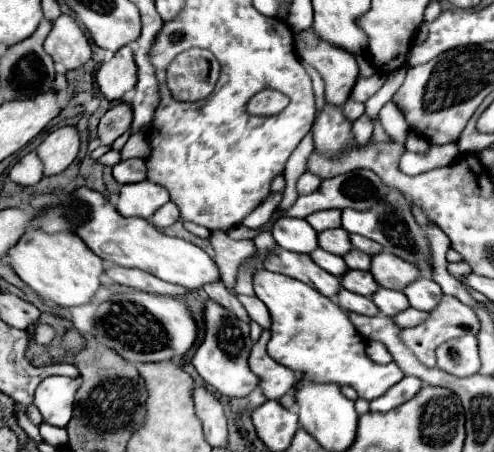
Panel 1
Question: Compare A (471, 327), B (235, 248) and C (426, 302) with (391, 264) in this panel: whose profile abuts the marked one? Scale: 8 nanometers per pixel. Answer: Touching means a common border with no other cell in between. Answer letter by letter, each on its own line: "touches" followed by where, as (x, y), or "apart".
A: apart
B: apart
C: touches (412, 282)

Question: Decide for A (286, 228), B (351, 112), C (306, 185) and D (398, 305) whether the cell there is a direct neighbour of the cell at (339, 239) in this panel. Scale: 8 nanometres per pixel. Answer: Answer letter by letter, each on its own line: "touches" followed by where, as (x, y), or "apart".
A: touches (317, 240)
B: apart
C: apart
D: apart

